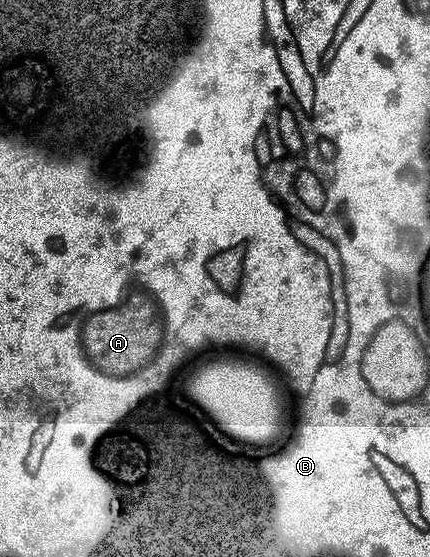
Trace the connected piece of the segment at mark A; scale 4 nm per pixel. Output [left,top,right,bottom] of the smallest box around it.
[78,278,170,378]

